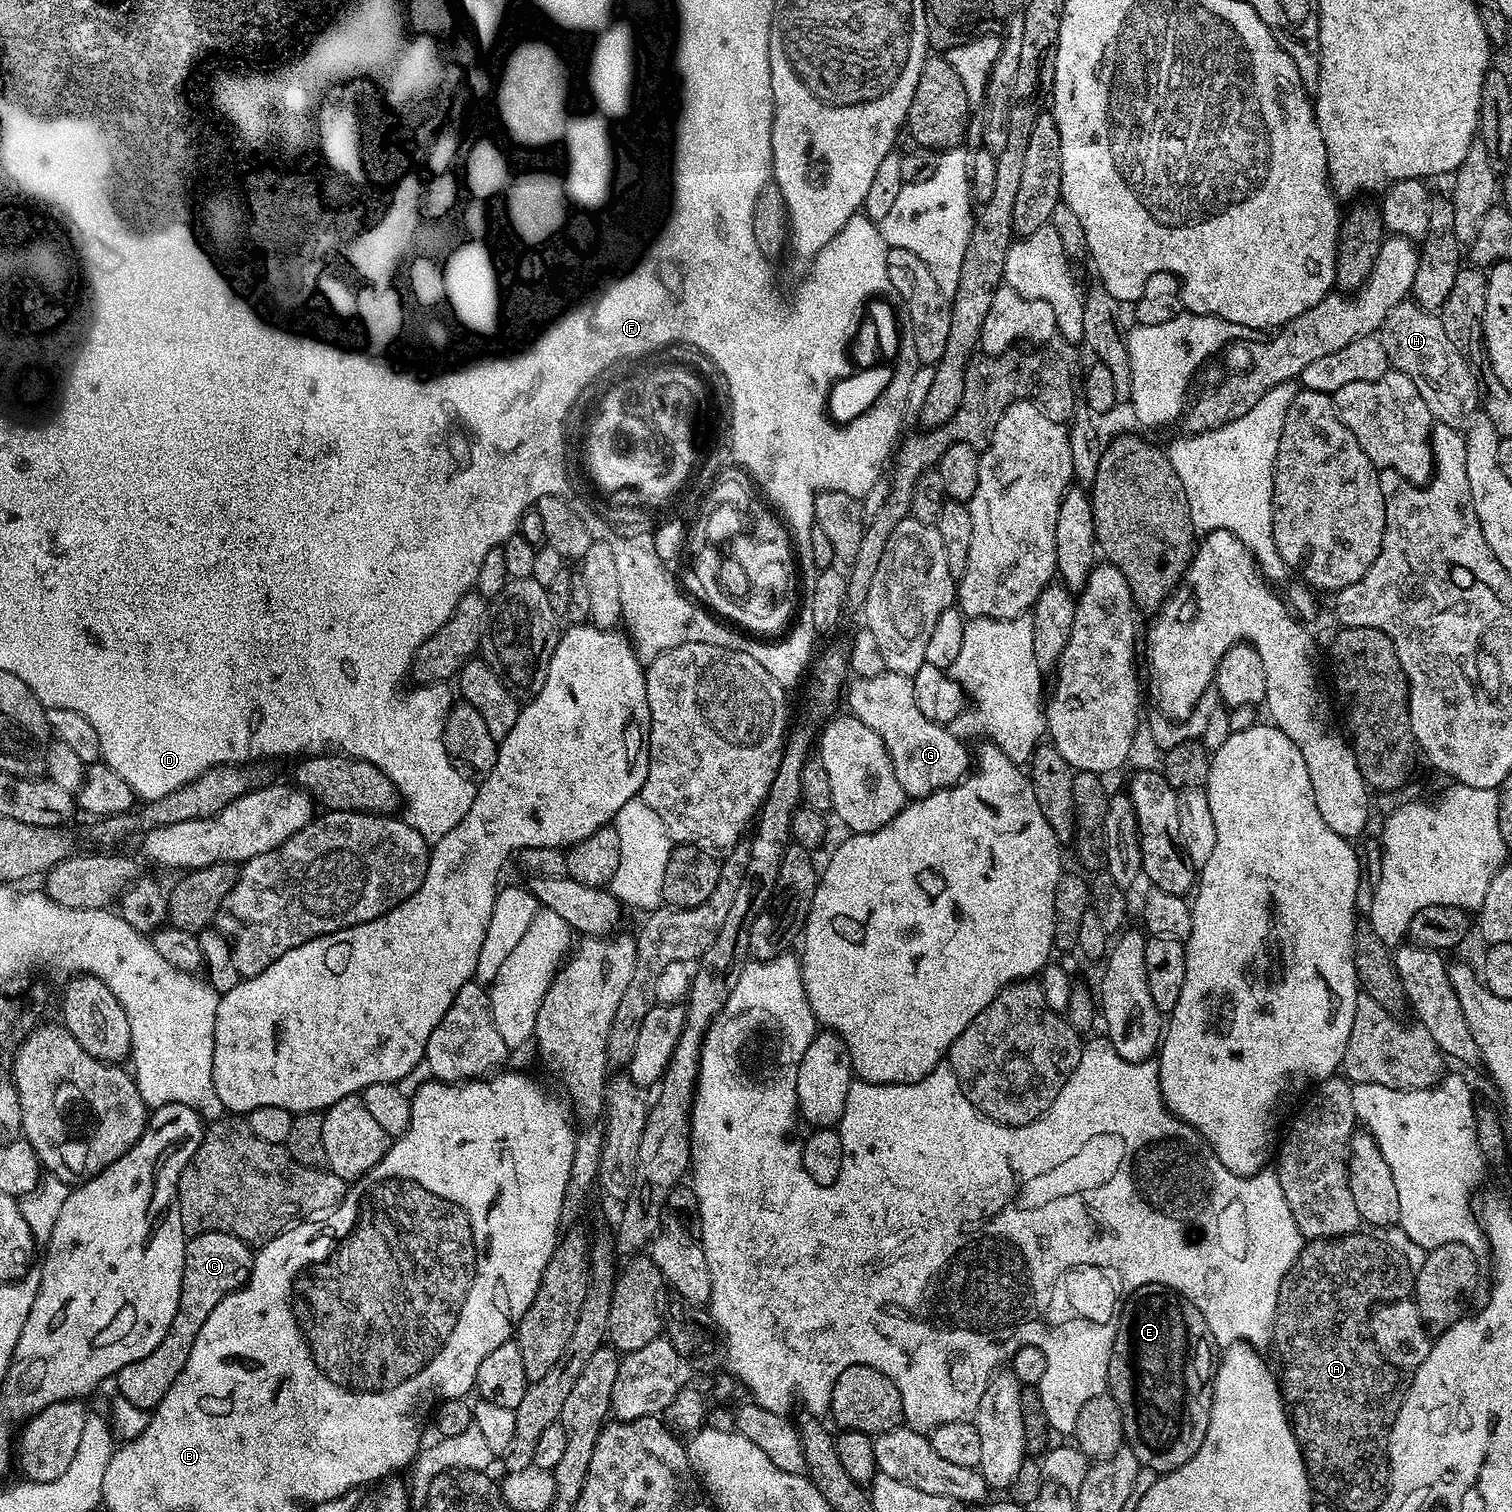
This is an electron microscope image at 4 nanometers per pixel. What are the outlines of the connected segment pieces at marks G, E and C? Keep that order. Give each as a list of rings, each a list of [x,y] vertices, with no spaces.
[[[885,670],[874,678],[853,679],[846,688],[846,704],[847,700],[847,711],[866,722],[866,726],[882,738],[905,797],[928,796],[931,792],[957,784],[968,775],[970,748],[968,752],[957,733],[926,718],[926,714],[918,710],[918,702],[914,702],[912,677]]]
[[[1147,1284],[1134,1290],[1124,1301],[1118,1330],[1110,1354],[1108,1392],[1122,1410],[1124,1439],[1141,1465],[1163,1474],[1178,1470],[1202,1446],[1206,1426],[1210,1426],[1212,1381],[1214,1379],[1214,1341],[1199,1310],[1164,1284]]]
[[[197,1232],[185,1243],[178,1314],[174,1314],[174,1322],[170,1322],[166,1338],[162,1338],[162,1342],[158,1342],[146,1358],[130,1362],[130,1366],[122,1366],[122,1370],[116,1373],[114,1385],[119,1396],[145,1410],[156,1408],[158,1402],[166,1398],[166,1390],[174,1386],[174,1378],[182,1374],[182,1366],[186,1366],[186,1358],[190,1358],[190,1346],[194,1346],[198,1330],[202,1330],[206,1318],[210,1318],[214,1306],[218,1306],[222,1298],[247,1285],[253,1259],[253,1249],[230,1232]]]

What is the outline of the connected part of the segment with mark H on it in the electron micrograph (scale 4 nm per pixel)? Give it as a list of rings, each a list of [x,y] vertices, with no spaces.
[[[1411,298],[1404,300],[1386,314],[1378,337],[1385,347],[1389,365],[1413,380],[1439,423],[1460,428],[1477,415],[1478,389],[1472,367],[1465,362],[1463,354],[1453,346],[1450,338],[1446,338],[1446,326],[1442,326],[1435,311],[1419,308]]]

